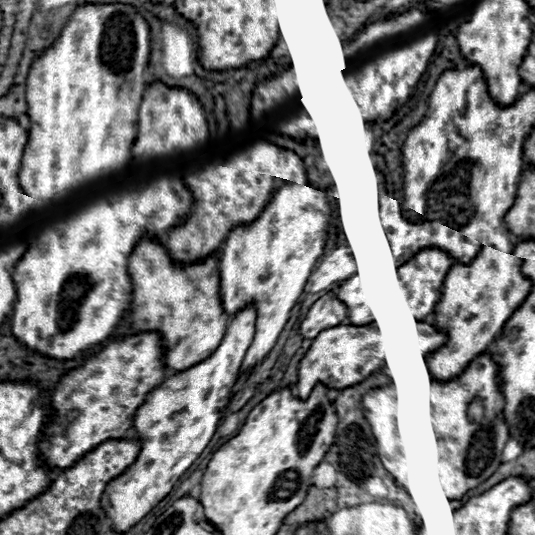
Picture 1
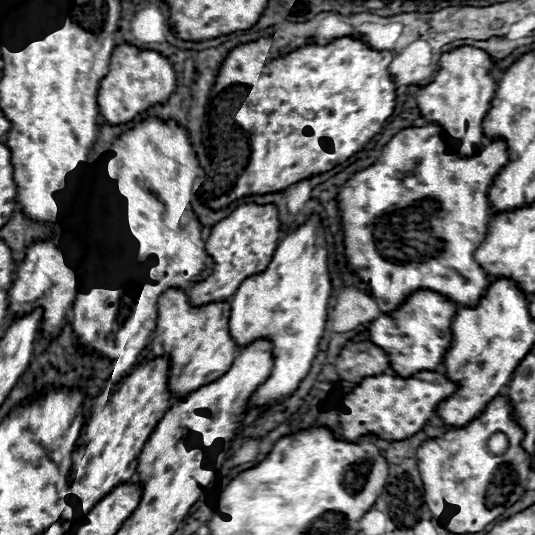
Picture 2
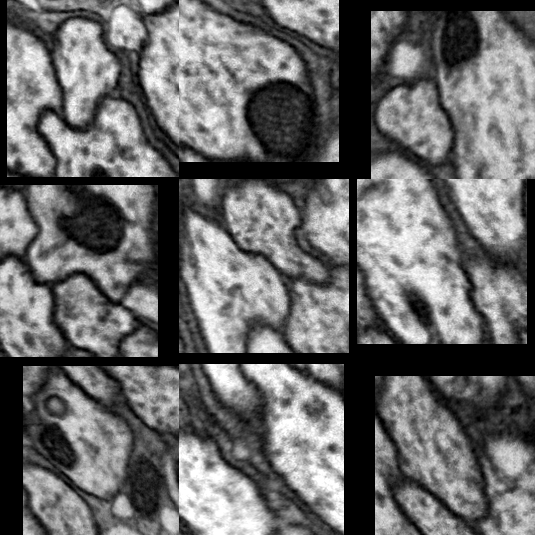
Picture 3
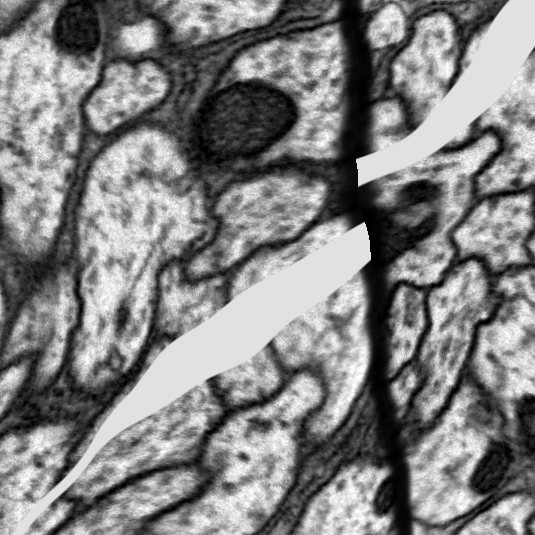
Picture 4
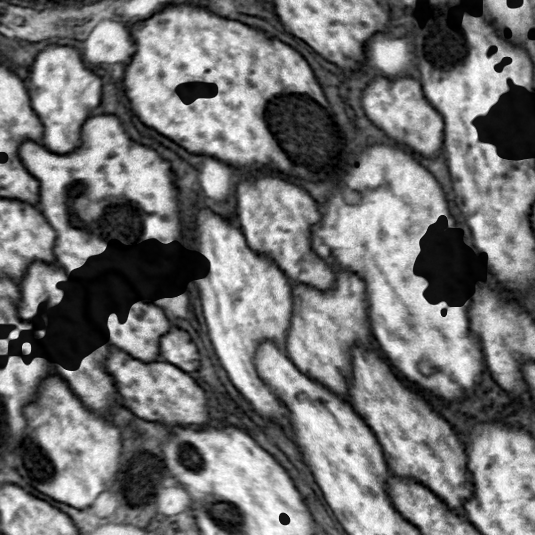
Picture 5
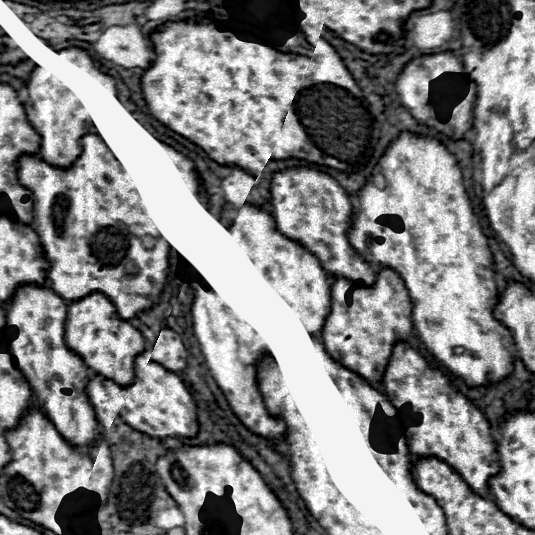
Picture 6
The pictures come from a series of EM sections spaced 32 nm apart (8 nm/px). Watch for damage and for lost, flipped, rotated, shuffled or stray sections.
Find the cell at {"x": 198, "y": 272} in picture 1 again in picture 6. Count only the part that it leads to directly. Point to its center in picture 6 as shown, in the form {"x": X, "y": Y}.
{"x": 364, "y": 323}

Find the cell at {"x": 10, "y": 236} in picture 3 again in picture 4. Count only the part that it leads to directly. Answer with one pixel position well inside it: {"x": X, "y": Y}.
{"x": 496, "y": 229}

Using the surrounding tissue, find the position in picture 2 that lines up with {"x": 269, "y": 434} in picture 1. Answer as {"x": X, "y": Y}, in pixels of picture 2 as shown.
{"x": 308, "y": 468}

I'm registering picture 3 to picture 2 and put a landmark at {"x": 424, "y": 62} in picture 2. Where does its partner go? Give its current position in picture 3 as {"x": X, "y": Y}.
{"x": 116, "y": 29}

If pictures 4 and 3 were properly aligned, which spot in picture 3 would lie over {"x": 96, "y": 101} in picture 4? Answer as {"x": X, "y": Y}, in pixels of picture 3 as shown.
{"x": 443, "y": 127}

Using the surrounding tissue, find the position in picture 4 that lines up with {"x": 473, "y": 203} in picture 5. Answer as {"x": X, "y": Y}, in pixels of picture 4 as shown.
{"x": 57, "y": 178}

